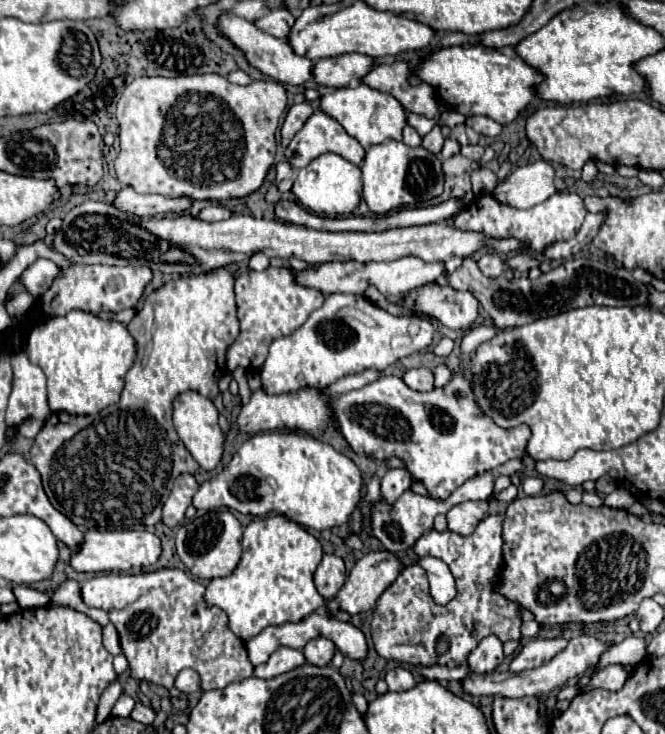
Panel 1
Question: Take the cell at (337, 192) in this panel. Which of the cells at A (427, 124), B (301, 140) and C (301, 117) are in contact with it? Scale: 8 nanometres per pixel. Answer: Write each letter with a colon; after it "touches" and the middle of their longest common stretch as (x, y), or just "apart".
A: apart
B: touches (334, 153)
C: apart

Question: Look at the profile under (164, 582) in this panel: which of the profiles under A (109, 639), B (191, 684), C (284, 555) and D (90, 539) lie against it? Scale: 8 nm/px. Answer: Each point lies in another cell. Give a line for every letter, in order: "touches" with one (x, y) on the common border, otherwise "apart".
A: touches (118, 635)
B: touches (190, 669)
C: touches (223, 612)
D: touches (119, 572)

